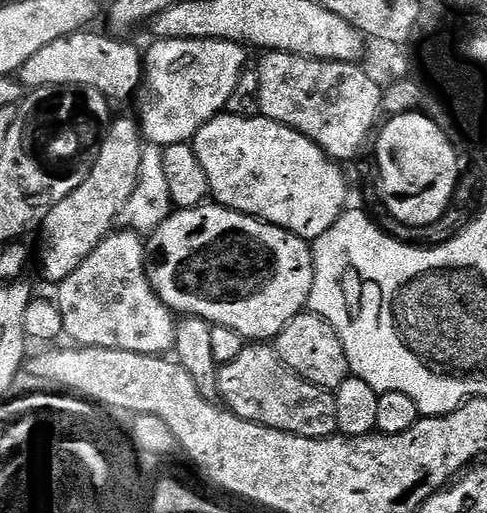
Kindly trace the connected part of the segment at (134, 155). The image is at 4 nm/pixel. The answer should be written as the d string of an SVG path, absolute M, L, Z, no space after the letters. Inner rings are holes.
M127 116L112 119L102 133L95 154L95 165L91 173L57 206L49 210L45 222L41 226L39 236L39 268L52 285L69 278L104 238L116 227L117 221L123 215L125 202L129 202L129 194L139 181L141 158L145 141L141 129L134 119ZM116 220L116 224L115 224ZM115 224L115 225L114 225ZM43 232L43 233L42 233Z

